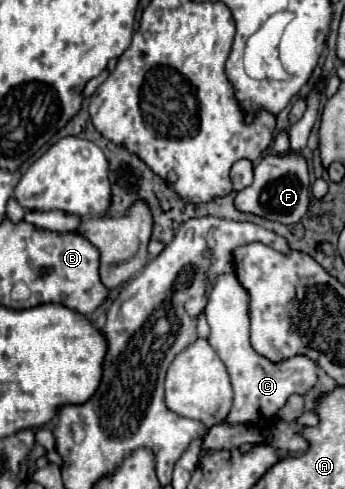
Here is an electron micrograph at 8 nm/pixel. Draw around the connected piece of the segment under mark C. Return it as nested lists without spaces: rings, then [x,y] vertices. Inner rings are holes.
[[[233,273],[217,275],[207,299],[205,315],[211,327],[209,345],[225,363],[233,385],[233,407],[225,419],[227,425],[259,425],[267,427],[277,411],[293,393],[305,395],[317,383],[317,365],[307,357],[293,357],[283,363],[271,363],[257,355],[249,343],[249,295]]]

